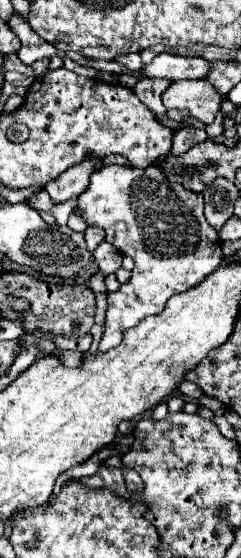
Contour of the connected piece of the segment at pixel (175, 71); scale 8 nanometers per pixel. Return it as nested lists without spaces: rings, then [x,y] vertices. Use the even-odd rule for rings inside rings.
[[[158,54],[150,64],[140,70],[146,78],[166,78],[170,82],[184,78],[204,78],[210,64],[202,58],[184,58],[172,54]]]

